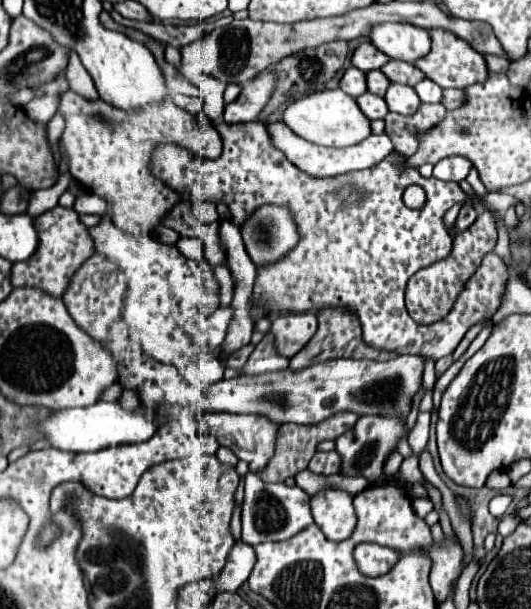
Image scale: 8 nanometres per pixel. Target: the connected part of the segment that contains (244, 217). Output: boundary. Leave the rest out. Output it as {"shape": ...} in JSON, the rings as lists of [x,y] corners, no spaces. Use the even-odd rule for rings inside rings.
{"shape":[[[218,122],[216,124],[216,130],[218,130],[218,134],[220,134],[220,138],[222,138],[222,142],[224,142],[224,150],[222,150],[222,154],[220,154],[220,158],[218,160],[206,160],[204,159],[216,159],[216,158],[200,158],[202,160],[196,160],[194,158],[194,154],[192,154],[192,158],[190,158],[190,150],[188,148],[182,148],[182,146],[176,146],[176,144],[158,144],[158,148],[154,150],[154,156],[152,156],[152,160],[150,160],[150,172],[156,176],[156,178],[160,178],[166,186],[170,186],[172,190],[178,190],[178,194],[182,194],[186,200],[206,200],[206,202],[214,202],[214,204],[226,204],[228,206],[228,210],[230,210],[230,218],[232,218],[232,224],[236,224],[238,228],[240,228],[240,232],[242,232],[242,238],[244,238],[244,244],[246,244],[246,252],[250,254],[250,258],[252,258],[252,262],[258,266],[258,264],[266,264],[266,266],[258,266],[256,268],[256,282],[254,282],[254,288],[252,288],[252,300],[250,300],[250,318],[252,318],[252,322],[258,322],[260,318],[264,318],[264,316],[272,316],[272,314],[280,314],[280,312],[314,312],[314,310],[320,310],[320,308],[324,308],[324,306],[346,306],[346,308],[350,308],[350,310],[354,310],[354,314],[358,314],[358,318],[360,318],[360,324],[362,324],[362,340],[368,344],[368,346],[374,346],[374,348],[378,348],[378,350],[388,350],[388,352],[398,352],[398,354],[424,354],[424,356],[430,356],[430,358],[434,358],[434,360],[440,360],[442,356],[448,356],[448,354],[452,354],[454,352],[454,348],[458,346],[458,342],[462,340],[462,336],[466,334],[466,330],[470,328],[470,326],[474,326],[474,324],[478,324],[478,322],[482,322],[482,320],[486,320],[486,318],[492,318],[494,314],[496,314],[496,310],[502,306],[502,296],[504,296],[504,292],[506,292],[506,284],[508,284],[508,278],[510,278],[510,272],[508,272],[508,266],[506,266],[506,262],[496,254],[496,252],[488,252],[484,258],[482,258],[482,262],[480,262],[480,266],[478,266],[478,270],[474,272],[474,276],[470,276],[470,280],[466,282],[466,286],[464,286],[464,290],[458,294],[458,300],[454,302],[454,308],[448,312],[448,316],[446,318],[442,318],[442,320],[438,320],[438,322],[434,322],[434,324],[430,324],[430,326],[420,326],[418,322],[414,322],[410,316],[408,316],[408,312],[406,312],[406,306],[404,306],[404,288],[406,288],[406,282],[408,282],[408,278],[414,274],[414,272],[418,272],[418,268],[426,268],[426,266],[430,266],[430,264],[434,264],[434,262],[438,262],[438,260],[442,260],[442,258],[446,258],[450,252],[452,252],[452,238],[448,236],[448,232],[446,232],[446,228],[444,228],[444,224],[442,224],[442,216],[444,216],[444,212],[448,210],[448,208],[452,208],[454,204],[468,204],[470,200],[466,200],[466,192],[462,192],[460,190],[460,186],[456,184],[456,182],[442,182],[442,180],[438,180],[438,178],[434,178],[434,176],[430,176],[430,178],[424,178],[424,176],[420,176],[420,172],[418,172],[418,168],[410,168],[410,166],[406,166],[406,156],[398,156],[396,152],[392,152],[392,144],[390,144],[390,136],[386,136],[386,132],[382,132],[382,134],[374,134],[374,136],[368,136],[366,140],[362,140],[360,144],[356,144],[356,146],[348,146],[348,148],[322,148],[322,146],[318,146],[318,144],[310,144],[308,140],[302,140],[300,136],[296,136],[294,132],[290,132],[290,128],[286,128],[286,124],[282,124],[282,122],[272,122],[272,124],[268,124],[268,128],[266,128],[266,124],[262,124],[262,122],[254,122],[254,124],[250,124],[250,122],[244,122],[244,124],[226,124],[226,122]],[[410,184],[418,184],[418,186],[422,186],[424,190],[426,190],[426,196],[428,196],[428,200],[426,200],[426,204],[424,204],[424,208],[420,208],[420,210],[410,210],[410,208],[406,208],[404,206],[404,202],[402,202],[402,192],[404,192],[404,188],[406,186],[410,186]]]}

